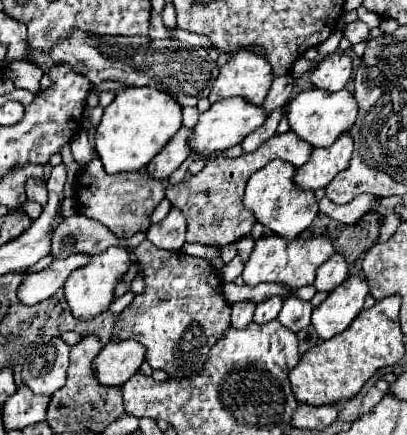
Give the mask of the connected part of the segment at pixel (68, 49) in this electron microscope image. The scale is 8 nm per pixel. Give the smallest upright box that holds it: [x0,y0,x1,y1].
[29,31,219,107]

